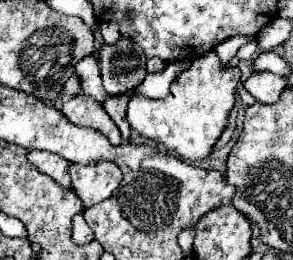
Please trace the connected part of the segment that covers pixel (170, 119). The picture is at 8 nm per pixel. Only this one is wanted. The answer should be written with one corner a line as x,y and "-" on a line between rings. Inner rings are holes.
207,52
203,54
203,58
195,58
191,68
185,70
173,84
171,84
171,92
167,98
159,98
159,100
151,100
145,96
135,96
129,100
127,104
127,120
131,124
131,128
135,128
141,136
151,138
159,144
163,144
169,152
175,152
179,158
183,160
203,160
209,156
213,144
217,142
217,138
221,136
223,128
227,126
227,116
235,104
235,88
239,84
239,68
223,68
217,62
215,52

